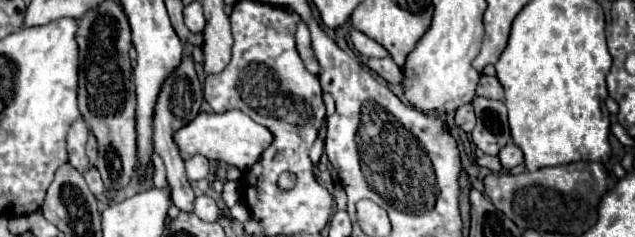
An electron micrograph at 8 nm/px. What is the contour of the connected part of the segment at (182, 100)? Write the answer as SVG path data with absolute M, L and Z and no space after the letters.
M184 56L180 68L176 68L176 72L172 72L172 76L164 82L164 88L158 96L158 104L156 104L156 112L154 112L154 150L156 154L164 160L164 168L166 168L166 178L172 190L172 202L186 212L192 212L192 200L194 200L194 190L186 178L184 172L184 160L180 156L180 148L174 140L174 132L184 128L186 124L190 124L200 110L200 102L202 102L202 86L200 80L196 76L194 70L194 62L192 58Z

